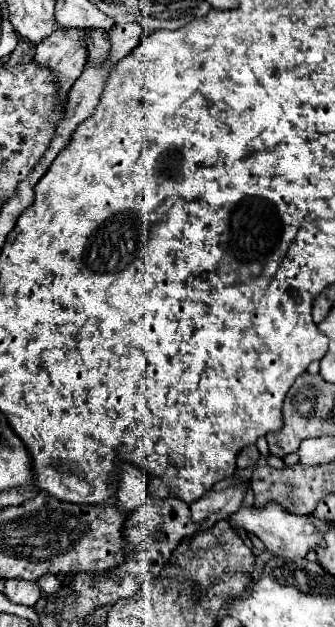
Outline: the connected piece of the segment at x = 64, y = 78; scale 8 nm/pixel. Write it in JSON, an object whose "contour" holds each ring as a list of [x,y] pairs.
{"contour":[[[57,29],[35,47],[37,63],[49,65],[55,73],[55,81],[61,85],[61,99],[81,75],[89,57],[87,29]]]}

